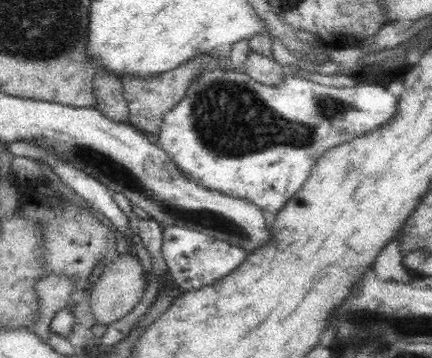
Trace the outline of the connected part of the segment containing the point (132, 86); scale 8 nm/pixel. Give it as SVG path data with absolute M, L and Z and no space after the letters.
M200 55L194 57L191 61L176 66L174 70L168 70L168 72L150 75L143 79L136 77L121 78L122 91L129 108L128 123L144 134L155 134L158 137L159 127L166 110L170 110L175 103L183 98L186 90L195 80L194 74L202 74L202 70L210 70L210 66L226 66L226 62L222 58Z

